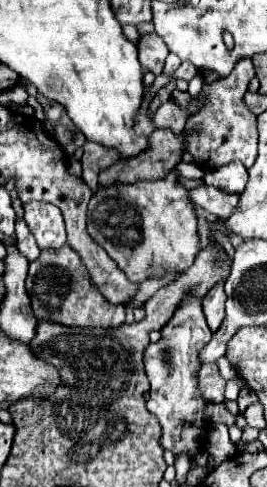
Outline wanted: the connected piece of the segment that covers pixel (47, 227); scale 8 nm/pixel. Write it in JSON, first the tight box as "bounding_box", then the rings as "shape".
{"bounding_box":[23,202,67,248],"shape":[[[23,202],[23,212],[39,248],[61,248],[67,242],[63,216],[57,206],[49,202]]]}

